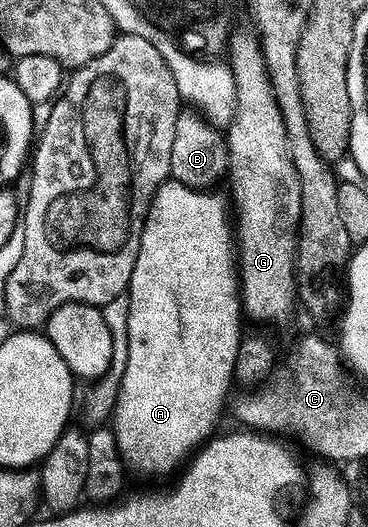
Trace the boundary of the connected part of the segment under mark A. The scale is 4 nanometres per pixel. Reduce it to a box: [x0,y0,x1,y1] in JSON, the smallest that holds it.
[113,178,241,475]

